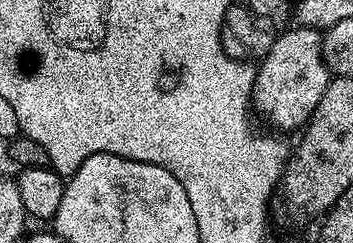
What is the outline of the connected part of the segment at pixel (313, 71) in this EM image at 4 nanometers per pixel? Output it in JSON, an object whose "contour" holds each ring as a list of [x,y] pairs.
{"contour":[[[290,27],[256,65],[251,104],[256,115],[258,112],[270,124],[266,124],[270,129],[282,133],[292,128],[304,129],[315,106],[319,106],[319,98],[323,98],[323,90],[327,90],[331,79],[329,68],[321,57],[321,38],[322,33],[316,28]]]}

